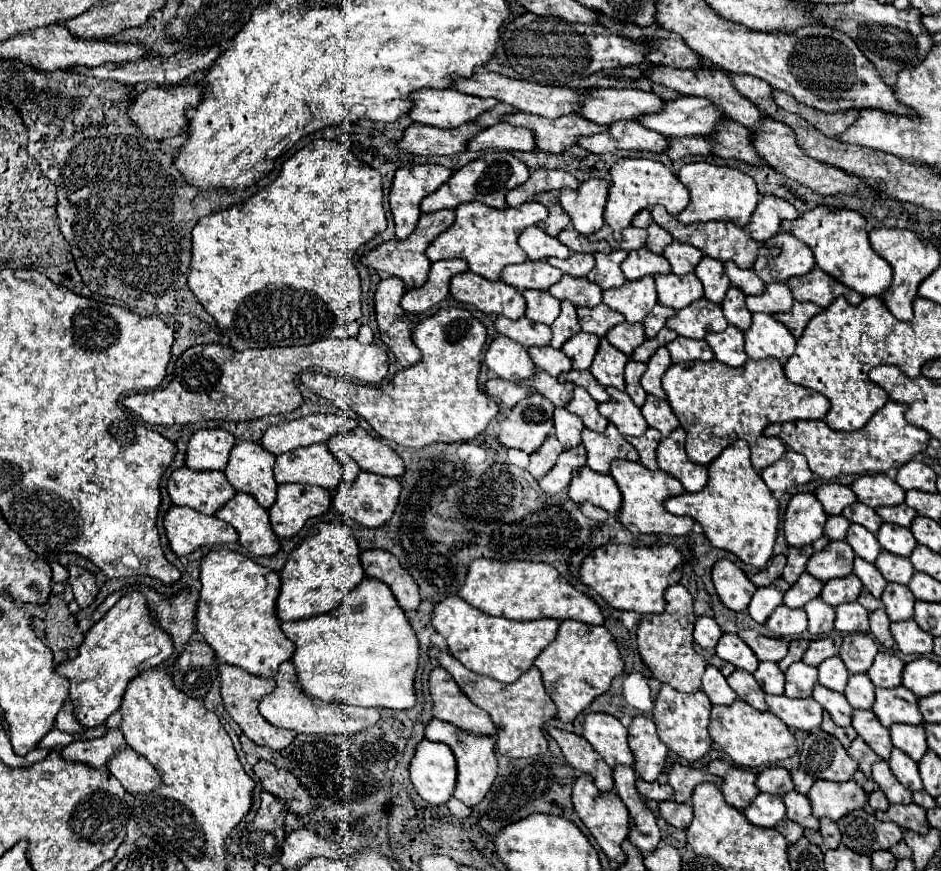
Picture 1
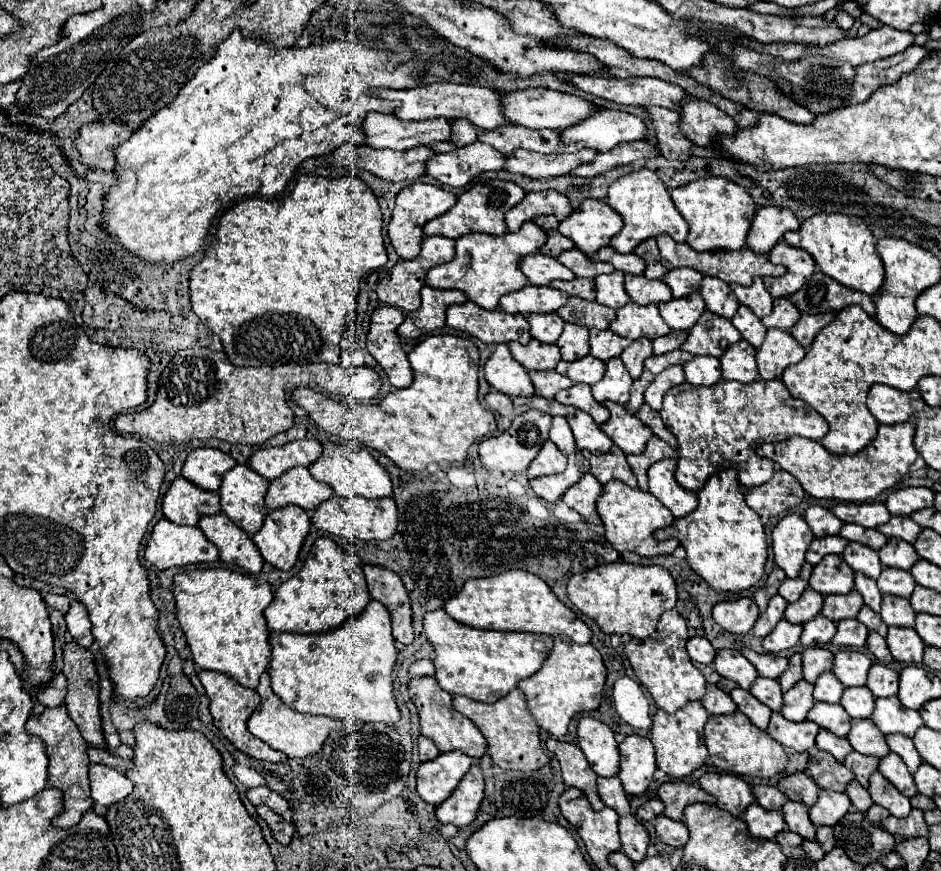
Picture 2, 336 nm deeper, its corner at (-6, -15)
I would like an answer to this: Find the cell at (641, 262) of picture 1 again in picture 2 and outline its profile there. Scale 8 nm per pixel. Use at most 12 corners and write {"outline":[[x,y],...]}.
{"outline":[[625,274],[629,298],[641,306],[673,298],[663,280]]}

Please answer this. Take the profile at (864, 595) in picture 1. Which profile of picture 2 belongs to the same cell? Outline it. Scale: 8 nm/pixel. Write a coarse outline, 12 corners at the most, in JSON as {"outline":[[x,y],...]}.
{"outline":[[863,606],[857,620],[869,630],[887,636],[887,624],[871,608]]}

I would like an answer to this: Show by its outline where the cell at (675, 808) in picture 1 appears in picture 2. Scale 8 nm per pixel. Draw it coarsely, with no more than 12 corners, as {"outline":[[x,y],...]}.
{"outline":[[667,816],[655,818],[659,838],[669,846],[685,846],[689,830]]}

